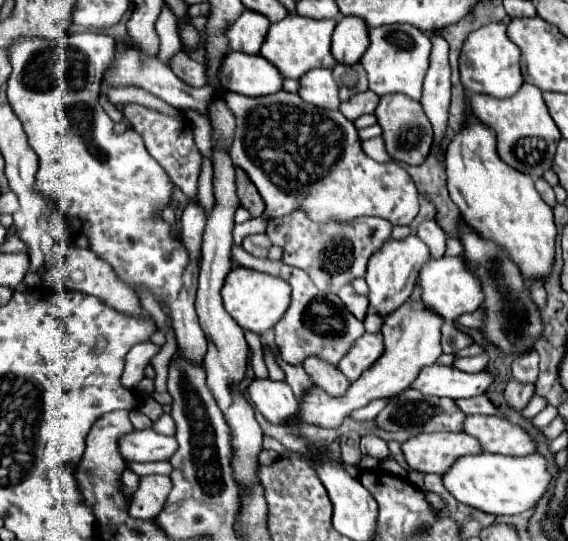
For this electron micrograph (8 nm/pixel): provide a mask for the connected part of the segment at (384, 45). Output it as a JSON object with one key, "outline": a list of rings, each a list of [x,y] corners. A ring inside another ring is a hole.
{"outline":[[[382,25],[370,29],[370,47],[360,59],[368,73],[370,89],[380,97],[402,93],[418,101],[422,95],[422,81],[430,65],[430,51],[432,51],[430,37],[412,25],[400,25],[400,29],[398,25]]]}

